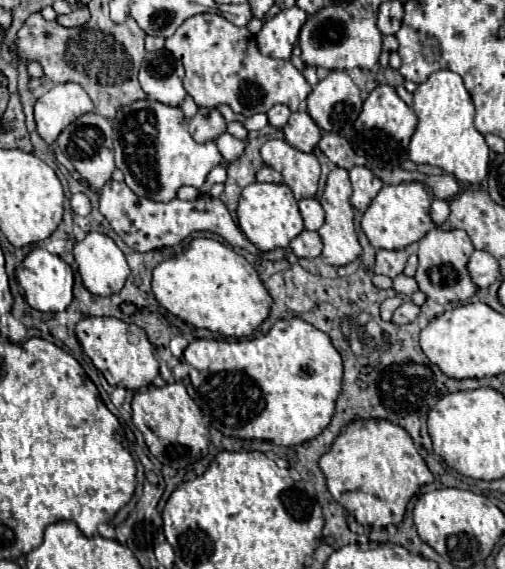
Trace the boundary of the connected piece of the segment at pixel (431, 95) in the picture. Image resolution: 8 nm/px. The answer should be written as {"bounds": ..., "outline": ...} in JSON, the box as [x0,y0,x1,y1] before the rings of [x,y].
{"bounds":[409,69,489,183],"outline":[[[441,69],[433,73],[425,83],[417,87],[413,93],[413,111],[419,117],[419,125],[411,137],[409,157],[413,163],[427,163],[441,167],[457,181],[463,183],[479,183],[487,177],[489,165],[489,147],[483,135],[473,127],[475,107],[471,95],[467,93],[461,75]]]}

